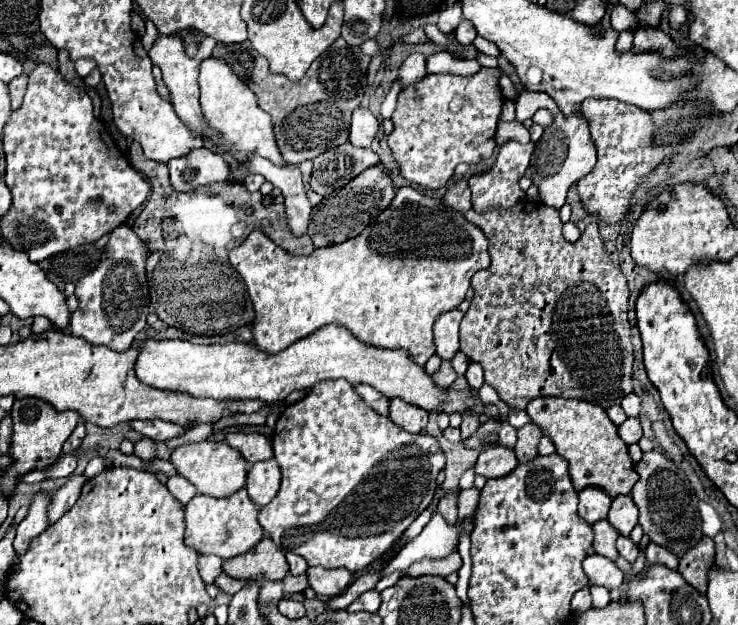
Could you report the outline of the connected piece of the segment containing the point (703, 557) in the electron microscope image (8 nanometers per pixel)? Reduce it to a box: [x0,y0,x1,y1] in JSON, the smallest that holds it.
[677,538,715,592]

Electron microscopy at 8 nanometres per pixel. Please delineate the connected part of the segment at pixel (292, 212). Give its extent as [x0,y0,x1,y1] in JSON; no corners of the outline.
[247,156,313,236]

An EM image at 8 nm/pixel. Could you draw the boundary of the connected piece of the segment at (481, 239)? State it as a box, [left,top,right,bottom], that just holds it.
[229,186,491,366]

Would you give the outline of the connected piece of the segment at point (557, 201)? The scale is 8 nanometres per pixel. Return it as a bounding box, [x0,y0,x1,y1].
[515,90,597,208]

